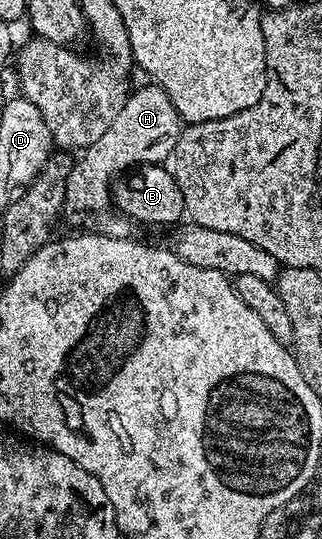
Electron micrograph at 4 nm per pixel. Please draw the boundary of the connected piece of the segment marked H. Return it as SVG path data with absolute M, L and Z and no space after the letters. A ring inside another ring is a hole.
M155 83L147 84L141 89L133 88L129 92L122 111L118 111L118 116L114 118L114 123L110 123L110 128L103 133L102 139L97 139L89 149L83 150L73 160L72 170L66 179L66 206L69 210L73 209L76 213L103 214L107 210L104 208L113 204L112 190L117 178L139 166L158 165L171 158L182 130L182 118L174 103L170 103L170 95L166 95L164 89Z

